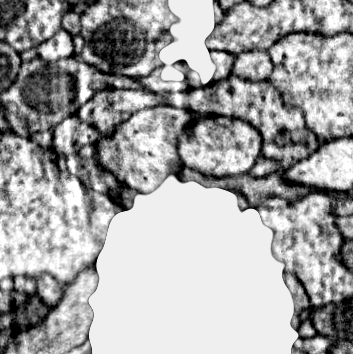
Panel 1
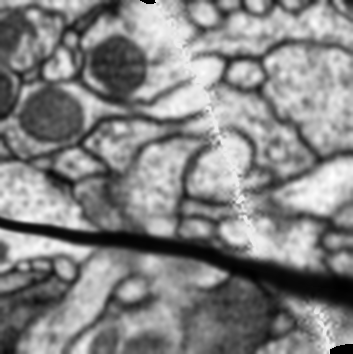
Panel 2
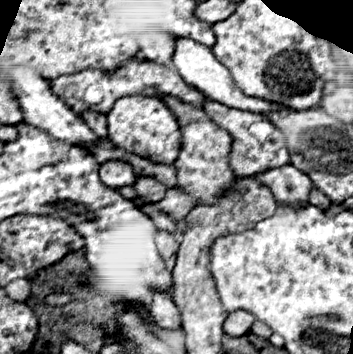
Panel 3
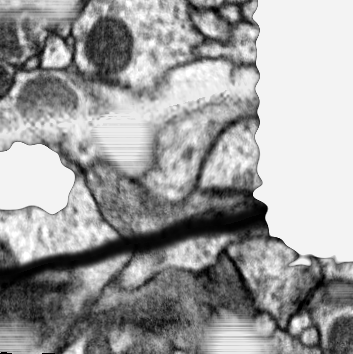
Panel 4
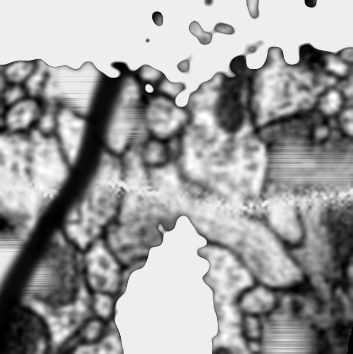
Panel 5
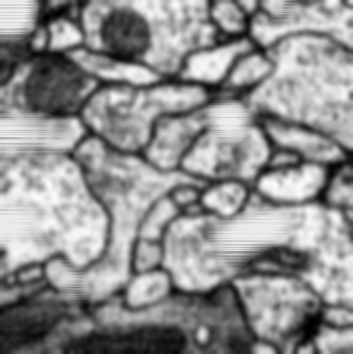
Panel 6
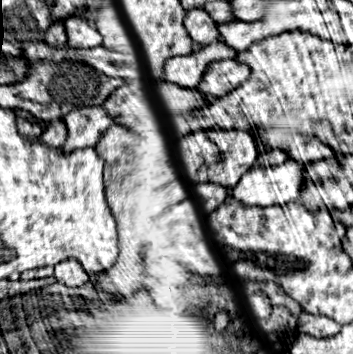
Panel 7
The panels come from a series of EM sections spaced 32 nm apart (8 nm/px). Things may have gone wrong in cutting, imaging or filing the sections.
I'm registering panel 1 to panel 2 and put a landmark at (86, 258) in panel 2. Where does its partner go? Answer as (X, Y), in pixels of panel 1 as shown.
(76, 271)

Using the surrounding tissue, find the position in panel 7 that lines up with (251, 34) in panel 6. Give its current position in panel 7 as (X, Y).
(219, 41)

